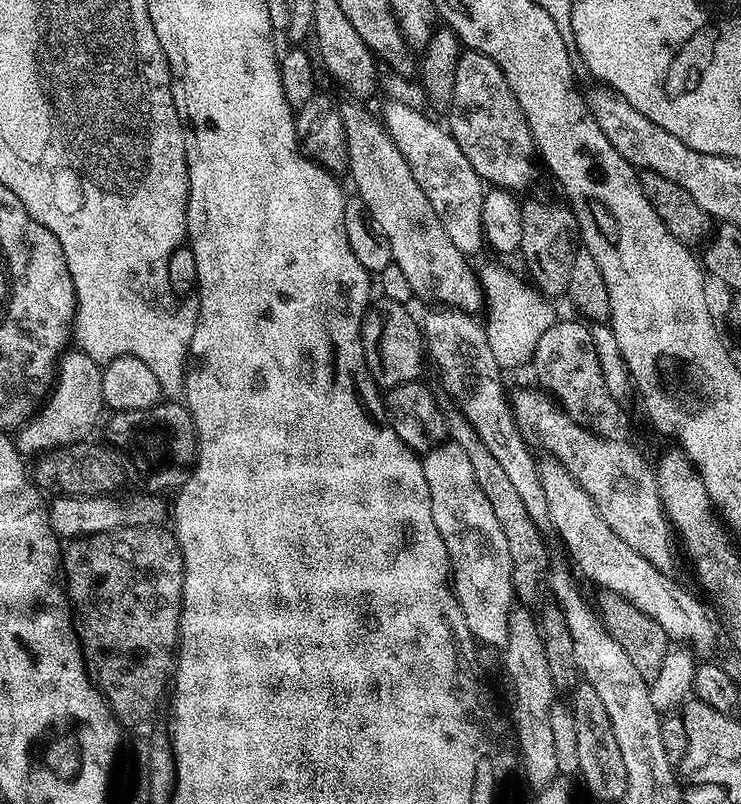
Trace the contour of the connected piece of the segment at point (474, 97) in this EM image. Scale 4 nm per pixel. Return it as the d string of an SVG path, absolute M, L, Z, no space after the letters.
M475 50L461 51L454 70L454 94L446 115L446 127L452 133L454 142L458 142L462 154L466 154L466 162L474 166L474 170L485 185L523 194L535 182L538 153L532 142L532 131L522 114L522 106L518 106L518 98L514 98L502 70L494 61L486 58L486 54Z

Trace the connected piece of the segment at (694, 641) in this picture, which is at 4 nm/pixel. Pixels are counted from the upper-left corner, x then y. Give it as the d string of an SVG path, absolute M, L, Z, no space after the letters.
M551 458L544 459L539 461L539 469L542 489L546 494L546 505L549 510L550 528L552 532L556 531L560 535L561 540L568 547L579 573L587 577L596 577L596 580L600 579L606 592L618 594L621 601L632 604L647 616L654 618L658 622L658 626L662 626L662 630L666 630L669 641L683 642L700 654L706 651L716 640L716 628L712 625L707 610L686 589L679 588L671 580L673 577L669 573L660 572L650 562L646 562L646 558L642 558L642 554L634 554L634 550L630 550L630 546L626 546L626 542L622 542L622 538L618 538L618 534L614 534L614 530L610 530L610 526L606 526L606 522L602 522L602 514L596 512L596 504L590 498L590 494L586 494L586 490L582 490L580 483L573 478L570 470L566 470L566 466L562 462Z

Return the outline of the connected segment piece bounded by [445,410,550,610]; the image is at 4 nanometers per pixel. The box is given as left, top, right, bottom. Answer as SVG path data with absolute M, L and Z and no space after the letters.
M453 410L445 413L449 439L460 446L469 455L470 464L474 469L474 476L481 487L483 494L493 507L494 516L502 527L506 537L506 546L509 547L511 558L511 582L515 601L529 610L536 609L542 594L547 574L550 570L548 550L542 540L542 530L537 527L535 521L526 512L526 506L520 499L514 485L509 481L509 476L504 471L499 461L489 452L484 442L479 438L473 425L467 420L461 411Z

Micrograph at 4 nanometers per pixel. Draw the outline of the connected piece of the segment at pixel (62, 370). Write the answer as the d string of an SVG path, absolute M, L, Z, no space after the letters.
M65 351L58 361L52 391L48 393L36 415L15 433L14 443L28 458L51 452L53 448L64 448L67 444L79 444L87 437L84 435L95 426L100 411L105 411L105 408L101 365L85 352Z

